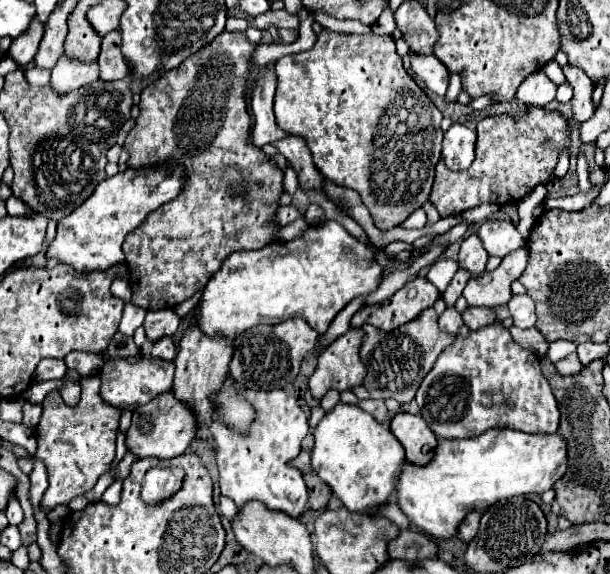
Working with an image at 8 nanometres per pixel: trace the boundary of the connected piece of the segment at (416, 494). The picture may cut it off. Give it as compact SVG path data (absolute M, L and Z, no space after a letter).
M490 428L478 438L440 438L426 466L404 462L402 472L396 476L394 496L412 528L434 538L450 538L470 510L484 510L498 500L522 494L542 494L564 472L566 444L558 434L532 436L510 428Z

